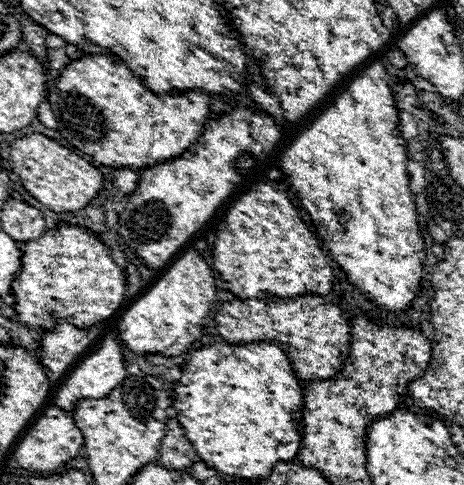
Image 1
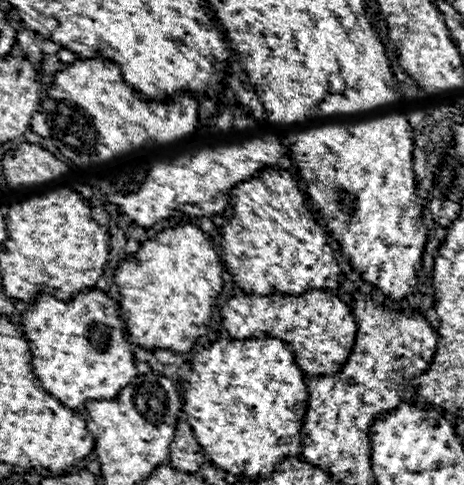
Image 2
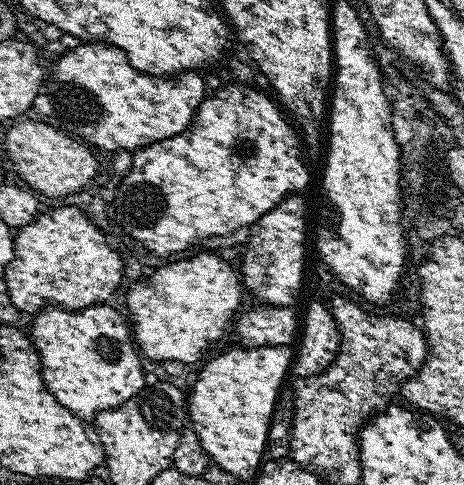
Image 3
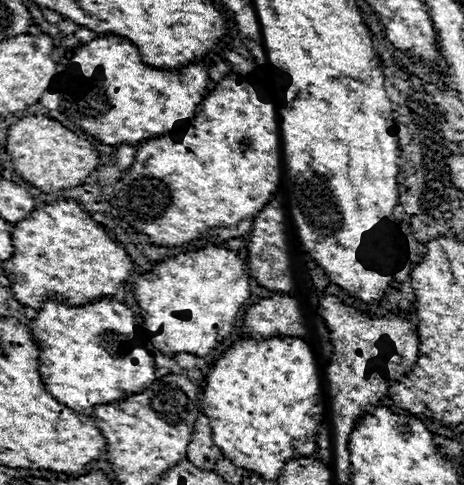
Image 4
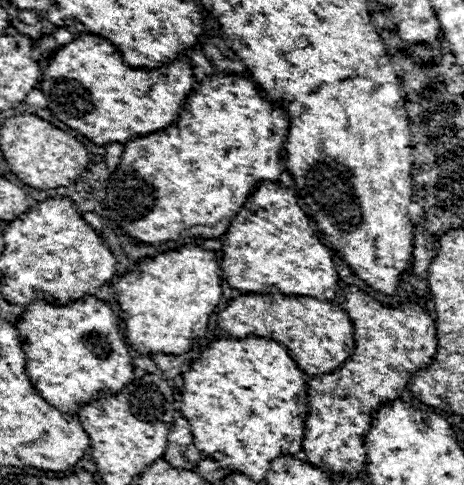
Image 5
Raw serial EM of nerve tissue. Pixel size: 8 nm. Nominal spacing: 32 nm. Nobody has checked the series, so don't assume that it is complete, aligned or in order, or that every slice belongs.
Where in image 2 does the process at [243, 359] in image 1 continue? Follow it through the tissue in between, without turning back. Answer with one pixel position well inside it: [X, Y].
[247, 400]

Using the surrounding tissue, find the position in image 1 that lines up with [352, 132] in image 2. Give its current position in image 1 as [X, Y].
[341, 142]

